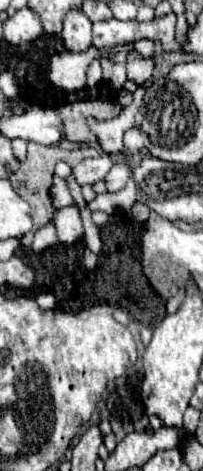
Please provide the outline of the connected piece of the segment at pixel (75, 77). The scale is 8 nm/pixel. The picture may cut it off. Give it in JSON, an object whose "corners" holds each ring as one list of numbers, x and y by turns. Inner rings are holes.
{"corners":[[92,45,84,53,64,51,50,59,48,79,52,85,64,91,78,91,86,85,86,69,94,57,100,57,100,51]]}

